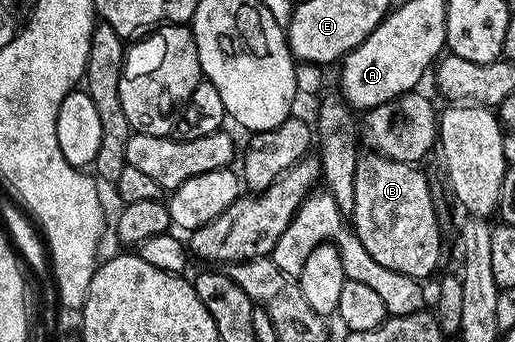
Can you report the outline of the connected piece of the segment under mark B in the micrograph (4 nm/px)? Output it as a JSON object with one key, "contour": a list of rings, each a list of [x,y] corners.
{"contour":[[[376,153],[362,154],[355,169],[355,205],[351,227],[359,241],[363,241],[363,249],[367,249],[379,265],[387,265],[387,269],[395,269],[395,273],[407,273],[407,277],[425,281],[441,259],[441,227],[437,224],[437,207],[433,204],[429,179],[421,169],[412,163],[391,161]]]}

